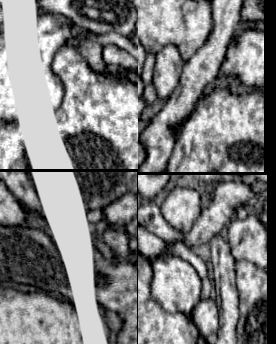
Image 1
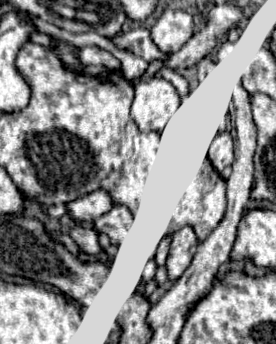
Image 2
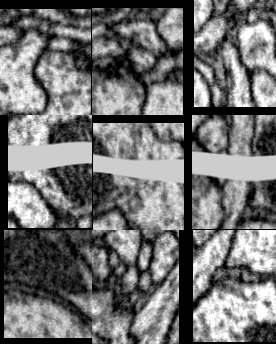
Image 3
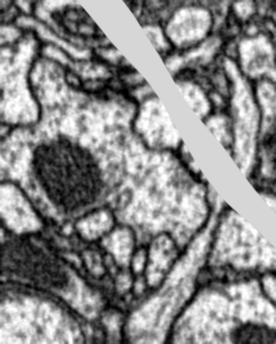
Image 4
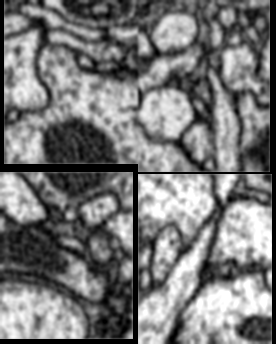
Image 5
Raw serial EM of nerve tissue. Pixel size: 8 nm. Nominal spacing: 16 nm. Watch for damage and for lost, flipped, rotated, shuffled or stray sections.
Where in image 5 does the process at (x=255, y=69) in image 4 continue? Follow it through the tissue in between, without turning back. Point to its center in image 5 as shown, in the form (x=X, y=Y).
(x=238, y=69)

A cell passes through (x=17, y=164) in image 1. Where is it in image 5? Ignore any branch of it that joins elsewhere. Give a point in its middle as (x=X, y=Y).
(x=94, y=137)

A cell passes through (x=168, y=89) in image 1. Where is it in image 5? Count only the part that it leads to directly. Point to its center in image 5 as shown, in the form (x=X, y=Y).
(x=167, y=244)

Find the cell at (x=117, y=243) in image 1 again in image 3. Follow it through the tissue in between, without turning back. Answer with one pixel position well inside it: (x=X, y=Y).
(x=98, y=258)

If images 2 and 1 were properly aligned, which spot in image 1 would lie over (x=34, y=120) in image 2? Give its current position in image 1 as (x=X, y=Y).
(x=65, y=122)

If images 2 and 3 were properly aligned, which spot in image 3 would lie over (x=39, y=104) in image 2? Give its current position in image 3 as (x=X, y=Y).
(x=56, y=107)

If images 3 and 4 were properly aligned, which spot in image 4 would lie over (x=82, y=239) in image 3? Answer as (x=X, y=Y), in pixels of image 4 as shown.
(x=70, y=248)

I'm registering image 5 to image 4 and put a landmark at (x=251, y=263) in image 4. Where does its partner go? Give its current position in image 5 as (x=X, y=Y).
(x=254, y=257)

